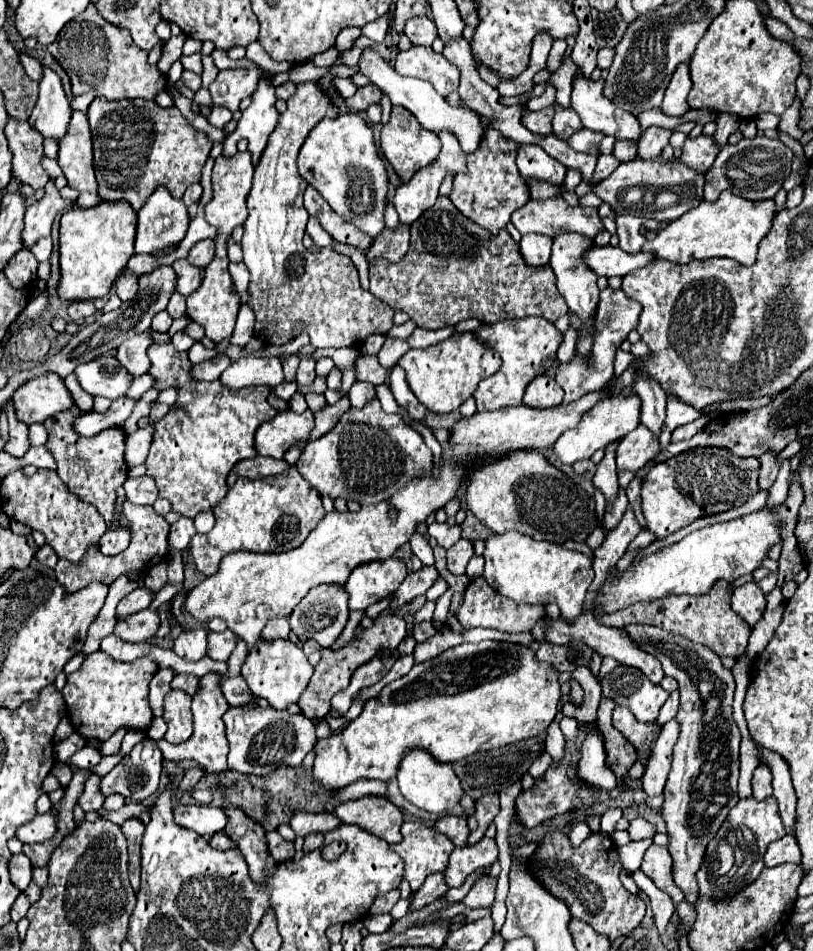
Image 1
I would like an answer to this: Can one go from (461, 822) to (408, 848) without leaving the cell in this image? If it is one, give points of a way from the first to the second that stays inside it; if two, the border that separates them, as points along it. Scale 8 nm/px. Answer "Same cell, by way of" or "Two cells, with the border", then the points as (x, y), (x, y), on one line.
Two cells, with the border (431, 825), (439, 833), (442, 833), (443, 835), (449, 837), (449, 839), (451, 839), (453, 845), (455, 845), (456, 848)

